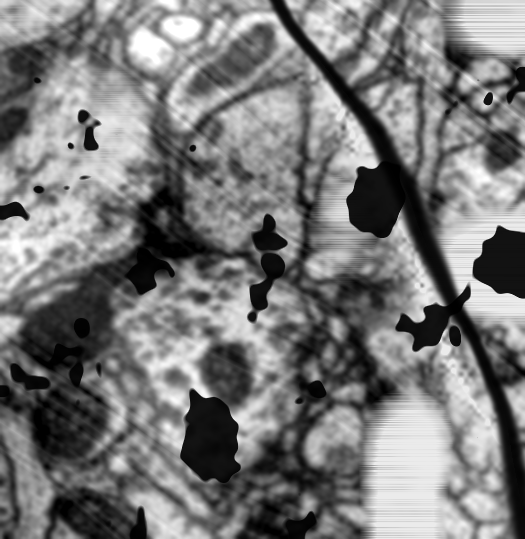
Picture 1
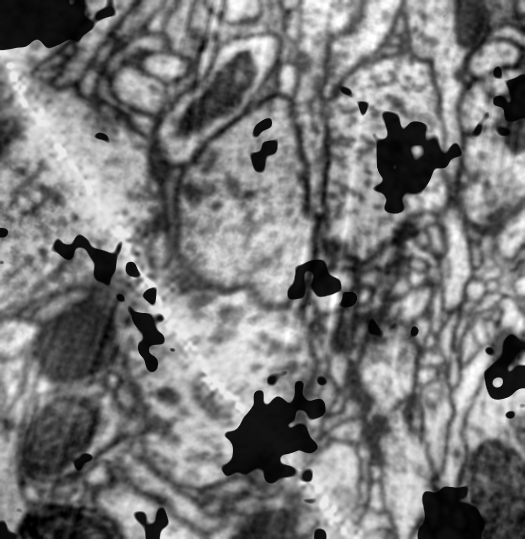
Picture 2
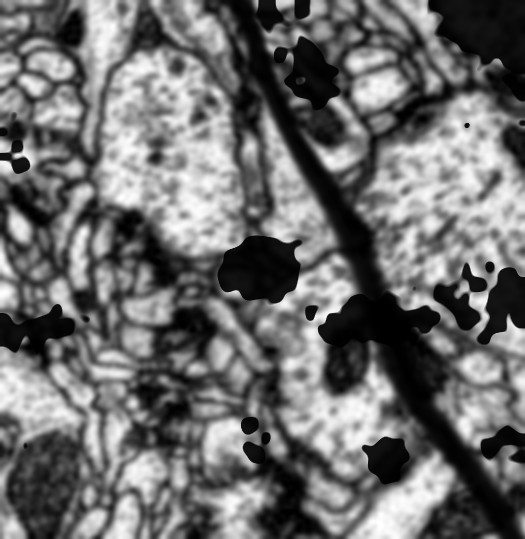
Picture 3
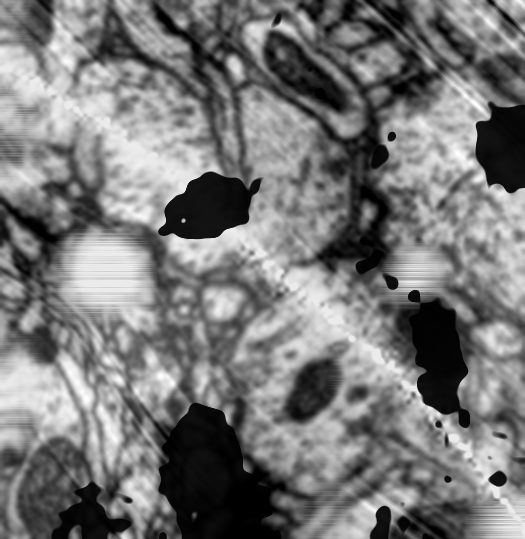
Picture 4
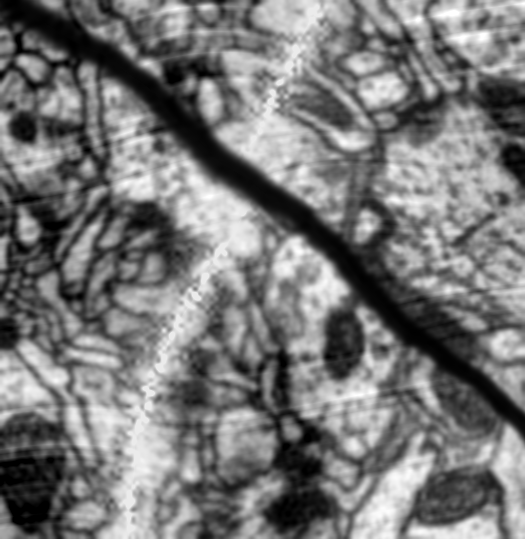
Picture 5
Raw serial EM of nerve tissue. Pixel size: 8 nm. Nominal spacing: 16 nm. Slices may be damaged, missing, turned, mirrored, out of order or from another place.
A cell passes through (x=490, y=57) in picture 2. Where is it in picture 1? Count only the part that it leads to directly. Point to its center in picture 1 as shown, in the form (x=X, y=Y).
(x=479, y=72)

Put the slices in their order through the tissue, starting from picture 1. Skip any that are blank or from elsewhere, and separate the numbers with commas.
1, 2, 4, 5, 3

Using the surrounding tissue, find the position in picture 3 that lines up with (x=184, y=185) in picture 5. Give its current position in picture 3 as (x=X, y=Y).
(x=174, y=199)

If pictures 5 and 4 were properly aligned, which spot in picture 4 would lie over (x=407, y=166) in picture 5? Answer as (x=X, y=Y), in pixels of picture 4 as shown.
(x=401, y=140)

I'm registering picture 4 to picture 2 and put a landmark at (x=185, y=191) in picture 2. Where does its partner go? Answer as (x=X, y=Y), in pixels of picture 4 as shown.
(x=345, y=166)

